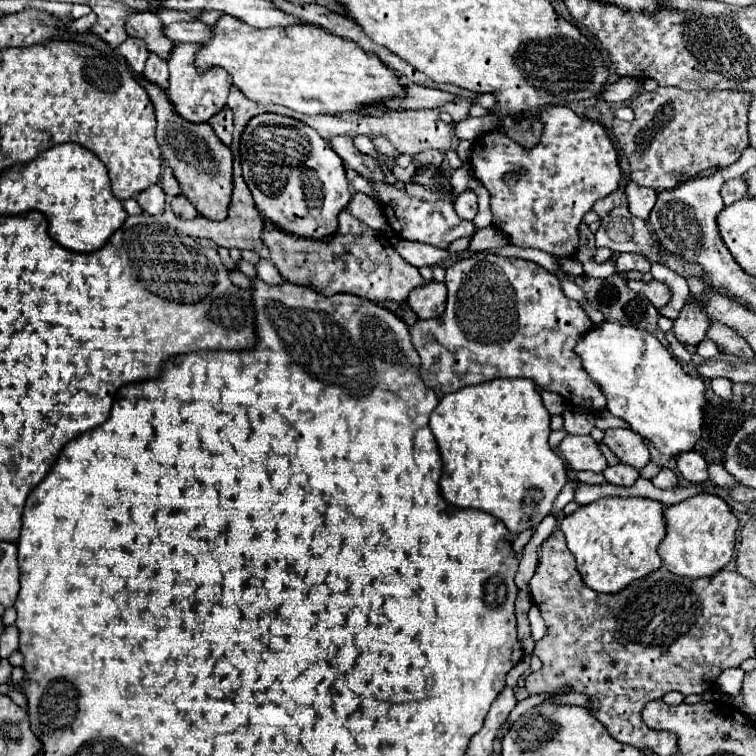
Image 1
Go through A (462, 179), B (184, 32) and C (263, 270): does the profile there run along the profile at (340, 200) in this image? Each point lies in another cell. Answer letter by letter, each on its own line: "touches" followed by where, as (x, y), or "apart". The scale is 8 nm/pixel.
A: apart
B: apart
C: apart

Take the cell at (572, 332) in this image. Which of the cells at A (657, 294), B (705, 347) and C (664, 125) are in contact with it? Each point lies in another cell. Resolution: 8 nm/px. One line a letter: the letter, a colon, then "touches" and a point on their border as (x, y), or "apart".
A: apart
B: apart
C: apart

